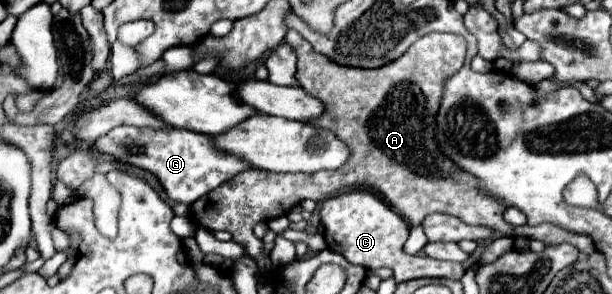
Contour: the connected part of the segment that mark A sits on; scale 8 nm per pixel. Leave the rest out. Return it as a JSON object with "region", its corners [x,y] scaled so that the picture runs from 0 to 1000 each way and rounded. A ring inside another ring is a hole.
{"region":[[[480,99],[471,105],[467,139],[487,187],[484,269],[490,296],[500,316],[510,316],[520,344],[529,344],[526,398],[500,418],[520,425],[520,439],[542,439],[542,452],[575,507],[575,534],[552,582],[441,588],[405,575],[317,684],[307,724],[310,759],[320,772],[379,793],[382,820],[402,833],[405,867],[418,881],[430,935],[438,939],[448,905],[440,867],[428,861],[428,820],[418,813],[412,772],[425,752],[441,752],[441,738],[458,738],[464,718],[477,718],[497,677],[529,684],[569,636],[601,636],[621,656],[627,684],[670,759],[670,772],[686,765],[703,724],[732,724],[765,765],[791,765],[833,806],[856,793],[859,806],[889,827],[935,827],[961,867],[974,847],[967,820],[954,820],[948,799],[928,793],[908,765],[830,765],[820,745],[827,704],[801,670],[788,670],[778,643],[778,616],[739,561],[735,541],[719,527],[709,486],[709,391],[719,357],[725,276],[755,228],[761,180],[758,133],[739,112],[703,112],[683,133],[660,194],[621,235],[546,221],[516,180]]]}

